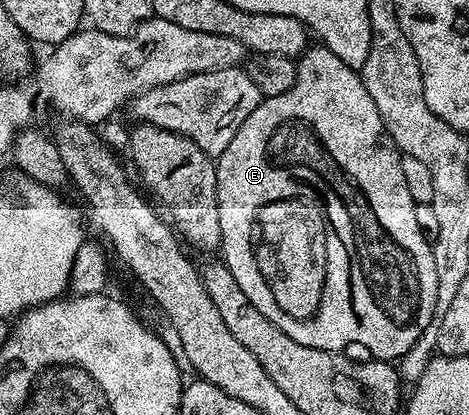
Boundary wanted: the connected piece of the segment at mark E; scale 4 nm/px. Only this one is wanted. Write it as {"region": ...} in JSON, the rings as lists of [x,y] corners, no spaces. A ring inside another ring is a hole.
{"region":[[[316,43],[305,49],[296,61],[294,85],[282,95],[263,98],[260,105],[250,111],[250,119],[246,119],[246,123],[238,127],[238,135],[230,139],[230,147],[226,147],[226,151],[222,151],[216,161],[218,219],[222,219],[219,252],[223,263],[234,275],[250,303],[274,327],[286,331],[286,335],[290,335],[294,343],[331,353],[347,350],[347,345],[361,345],[372,352],[369,354],[373,358],[391,362],[406,356],[436,317],[438,271],[434,271],[432,242],[426,239],[426,235],[422,235],[422,227],[418,227],[417,203],[410,195],[410,187],[406,187],[406,179],[402,176],[401,156],[401,151],[386,131],[382,115],[378,115],[378,107],[374,107],[374,99],[370,99],[370,91],[366,91],[366,83],[359,72],[342,63],[342,59],[334,55],[334,51]]]}

